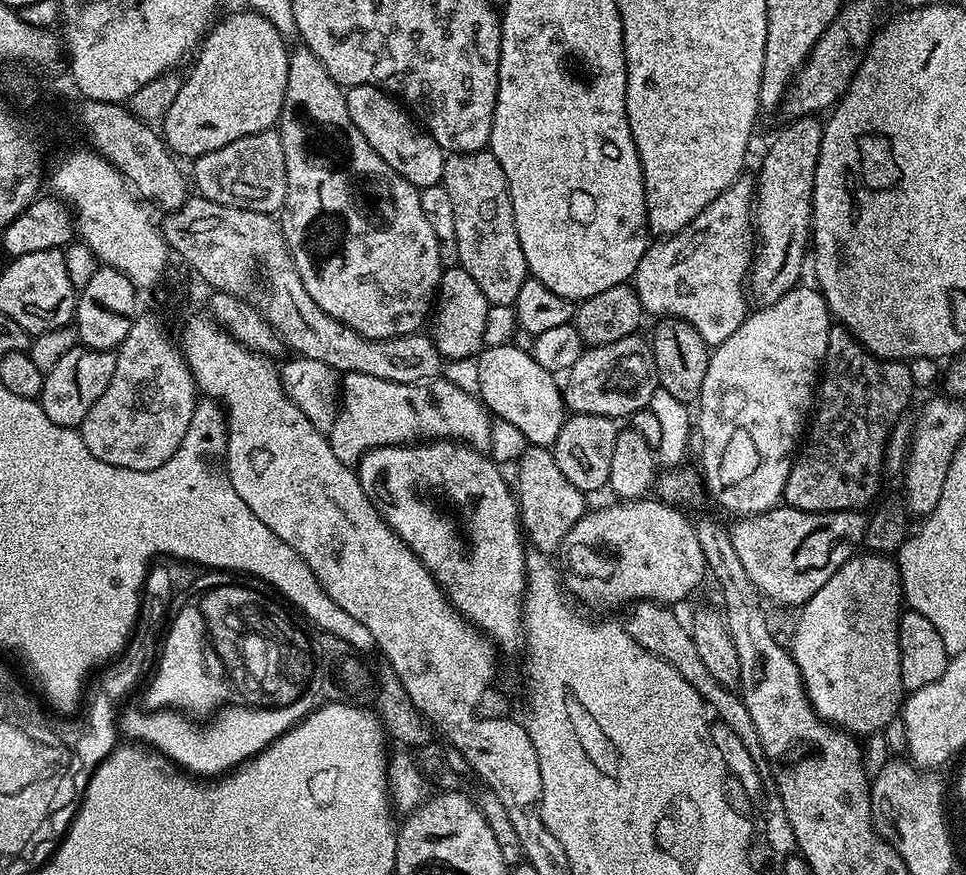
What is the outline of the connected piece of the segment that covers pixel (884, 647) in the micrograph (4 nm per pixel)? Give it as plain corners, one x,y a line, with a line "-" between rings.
857,554
841,566
834,574
830,574
830,582
814,594
799,609
800,617
796,620
796,625
792,628
792,644
790,651
798,670
804,679
804,689
808,692
810,702
814,710
822,719
827,720
829,724
835,724
838,728
843,728
845,732
853,734
871,734
879,733
888,723
897,719
898,713
902,708
902,689
900,687
900,643
898,634
900,633
900,618
902,615
902,593
900,590
900,570
896,567
895,559
889,558
884,554

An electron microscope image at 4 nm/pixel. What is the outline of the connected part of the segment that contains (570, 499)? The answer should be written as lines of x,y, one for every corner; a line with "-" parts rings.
528,446
515,461
514,468
514,491
523,535
535,551
555,553
555,548
557,551
561,547
569,530
583,518
586,511
585,493
578,491
566,478
566,474
558,470
558,462
554,462
547,447

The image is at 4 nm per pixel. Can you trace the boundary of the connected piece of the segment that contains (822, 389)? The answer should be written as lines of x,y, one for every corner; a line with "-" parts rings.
833,326
826,342
826,354
818,377
818,399
814,404
814,415
811,417
806,439
795,453
792,469
786,478
783,503
789,508
811,512
850,512
863,509
863,504
870,503
880,488
880,475
885,475
886,472
884,447
888,444
888,436
896,421
905,415
904,407
912,392
914,393
914,385
907,363
881,360
867,352
847,328

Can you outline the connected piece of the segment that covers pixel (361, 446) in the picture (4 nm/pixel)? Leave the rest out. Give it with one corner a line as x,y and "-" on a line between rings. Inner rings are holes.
349,372
343,377
340,389
340,410
336,414
334,426
326,434
334,450
334,458
349,466
360,463
360,457
372,448
381,448
391,444
410,444
413,442
431,442
457,438
459,441
481,450
487,449
491,442
491,428
488,408
471,392
462,391
457,385
445,378
433,378
418,384
390,382
374,378
370,374

